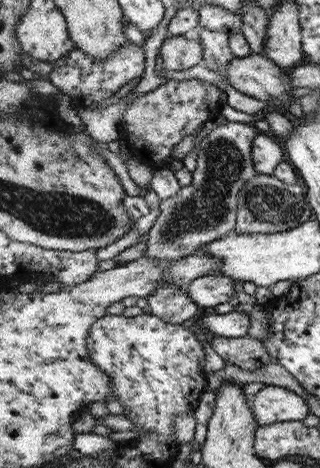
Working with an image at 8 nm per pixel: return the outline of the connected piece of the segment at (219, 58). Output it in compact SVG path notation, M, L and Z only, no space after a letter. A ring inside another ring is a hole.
M201 26L199 35L200 43L204 48L204 59L207 67L228 82L228 79L226 79L226 67L233 55L226 33L224 31L211 31Z

